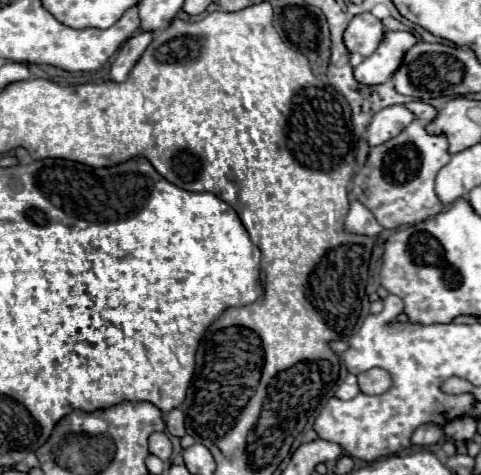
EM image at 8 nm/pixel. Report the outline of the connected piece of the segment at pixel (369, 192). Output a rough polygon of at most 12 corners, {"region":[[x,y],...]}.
{"region":[[412,120],[370,148],[352,192],[384,228],[444,208],[446,136]]}

